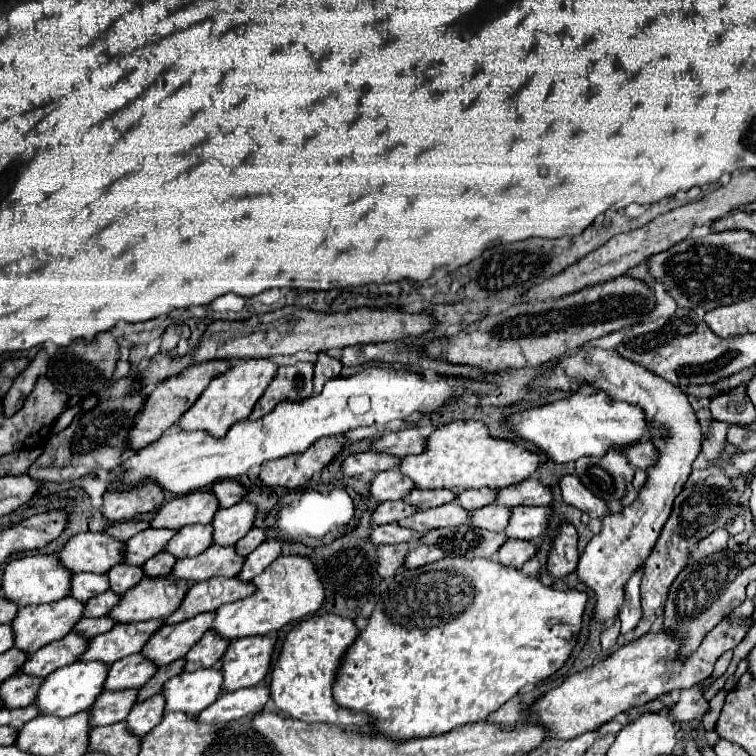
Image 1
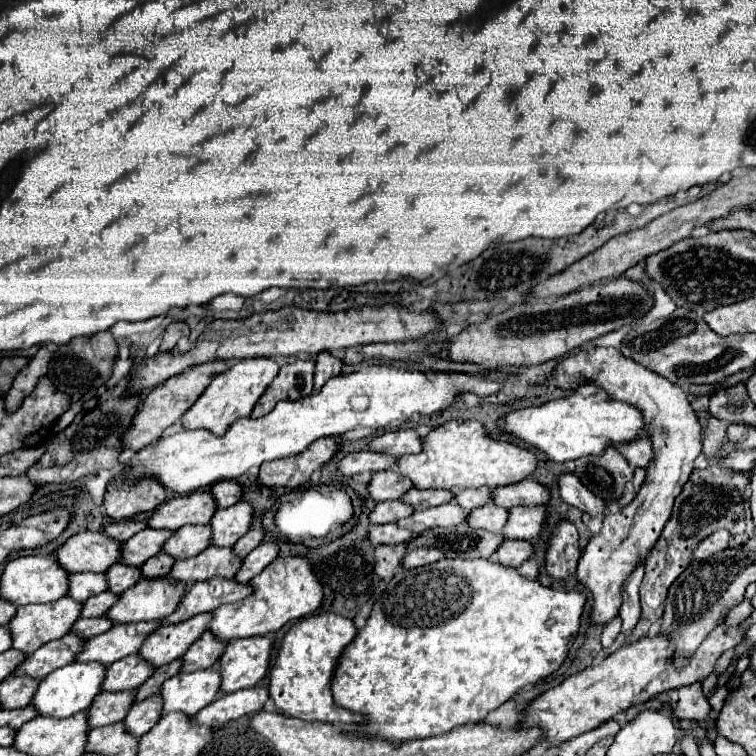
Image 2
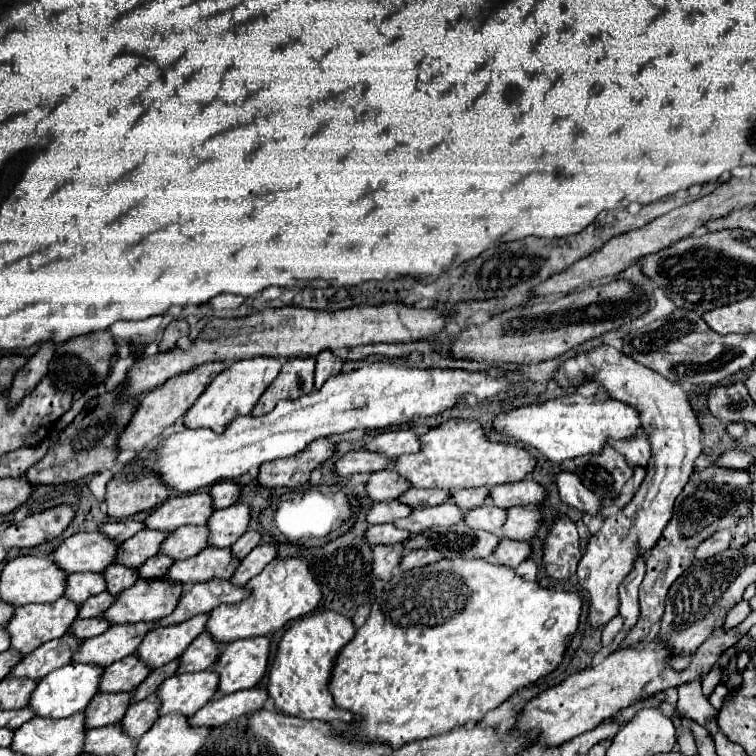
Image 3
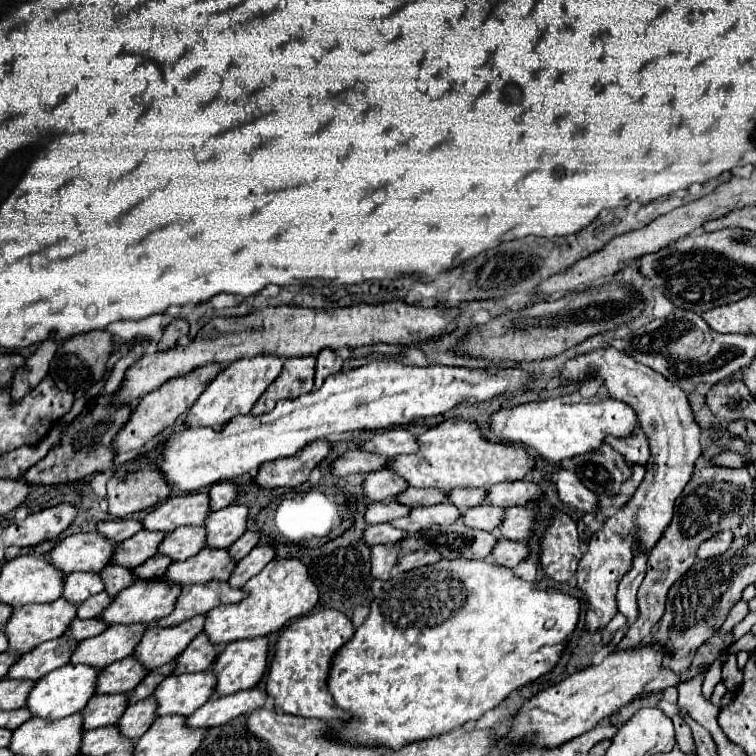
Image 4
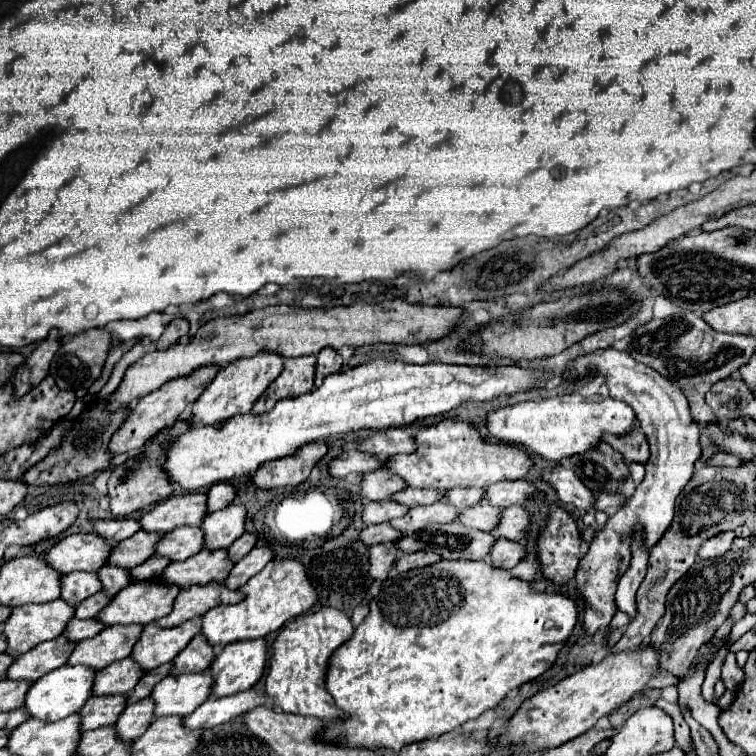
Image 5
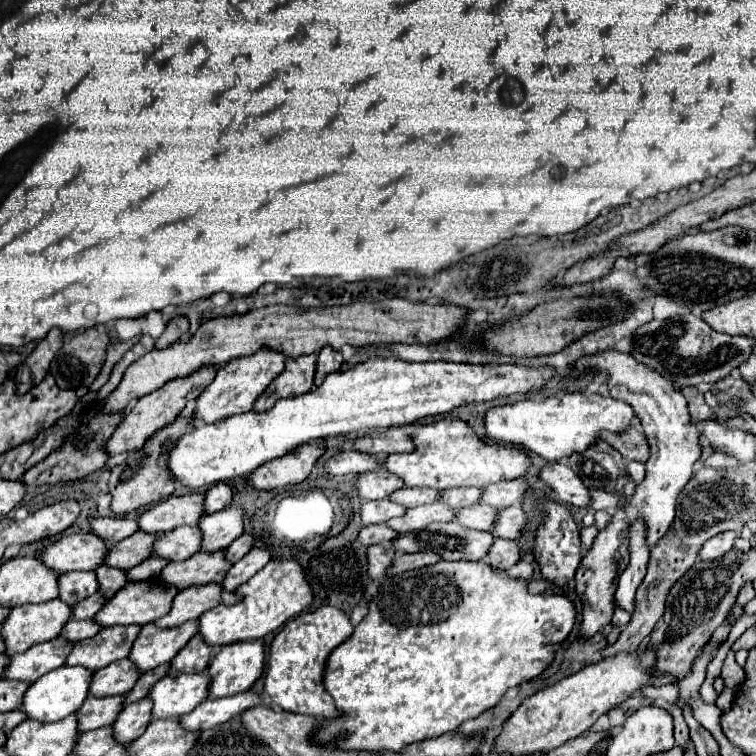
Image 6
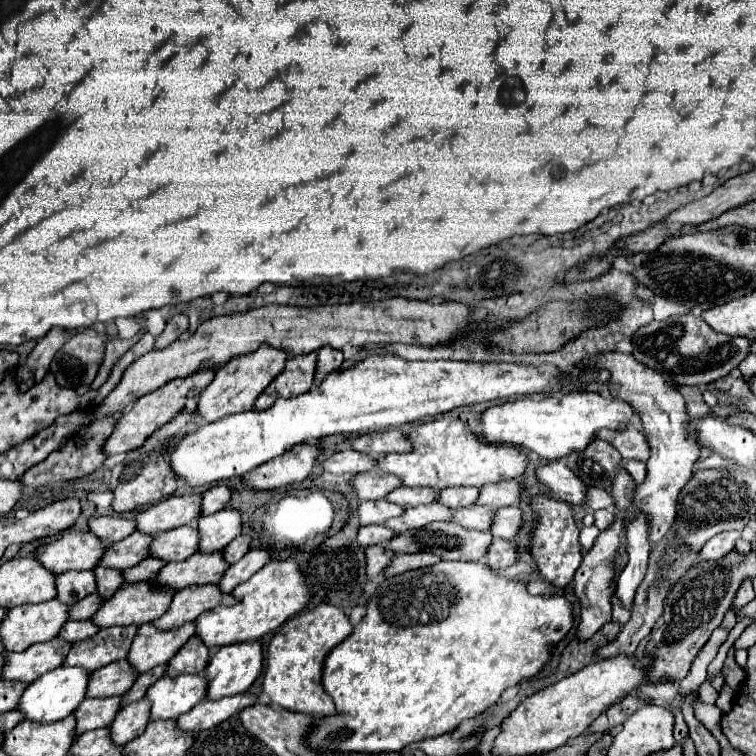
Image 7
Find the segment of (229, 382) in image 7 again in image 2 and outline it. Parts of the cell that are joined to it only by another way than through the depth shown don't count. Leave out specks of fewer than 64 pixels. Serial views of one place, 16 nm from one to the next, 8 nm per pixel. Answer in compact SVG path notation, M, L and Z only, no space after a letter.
M250 358L250 360L238 360L234 362L226 372L216 376L212 384L200 394L196 404L182 416L182 426L188 430L194 428L208 428L212 432L224 434L228 424L240 416L248 416L258 402L258 398L264 394L268 384L276 378L280 364L272 358Z

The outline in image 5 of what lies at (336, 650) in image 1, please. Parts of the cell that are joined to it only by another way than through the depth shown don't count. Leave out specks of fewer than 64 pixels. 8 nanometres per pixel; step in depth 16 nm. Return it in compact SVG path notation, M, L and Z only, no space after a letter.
M318 608L316 612L304 612L288 622L276 636L272 644L272 654L268 660L264 692L272 698L274 706L302 716L316 716L320 720L336 720L344 716L342 710L334 706L332 696L324 686L324 676L328 668L330 654L346 642L354 632L350 618L338 608Z

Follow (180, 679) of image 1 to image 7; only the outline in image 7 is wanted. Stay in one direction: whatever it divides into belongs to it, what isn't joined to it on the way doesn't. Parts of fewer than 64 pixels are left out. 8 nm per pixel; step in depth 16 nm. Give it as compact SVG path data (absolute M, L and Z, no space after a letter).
M182 674L176 678L160 678L146 690L146 700L152 702L152 720L170 720L204 700L206 680L200 674Z

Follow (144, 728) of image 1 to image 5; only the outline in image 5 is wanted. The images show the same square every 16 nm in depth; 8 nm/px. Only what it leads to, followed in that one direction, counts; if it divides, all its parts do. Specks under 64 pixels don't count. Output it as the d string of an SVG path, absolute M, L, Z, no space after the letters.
M144 698L140 702L128 704L114 724L118 738L130 740L130 742L140 738L152 722L152 710L154 710L152 698Z

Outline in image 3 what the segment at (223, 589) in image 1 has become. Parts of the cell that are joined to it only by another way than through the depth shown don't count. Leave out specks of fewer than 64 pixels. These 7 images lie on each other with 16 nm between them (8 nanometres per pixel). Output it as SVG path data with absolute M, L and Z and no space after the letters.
M210 580L204 584L192 584L182 592L182 596L176 604L176 610L170 616L162 618L158 624L160 626L180 624L184 620L190 620L192 616L206 614L220 604L240 602L246 596L248 596L248 592L244 588L232 586L228 580Z

